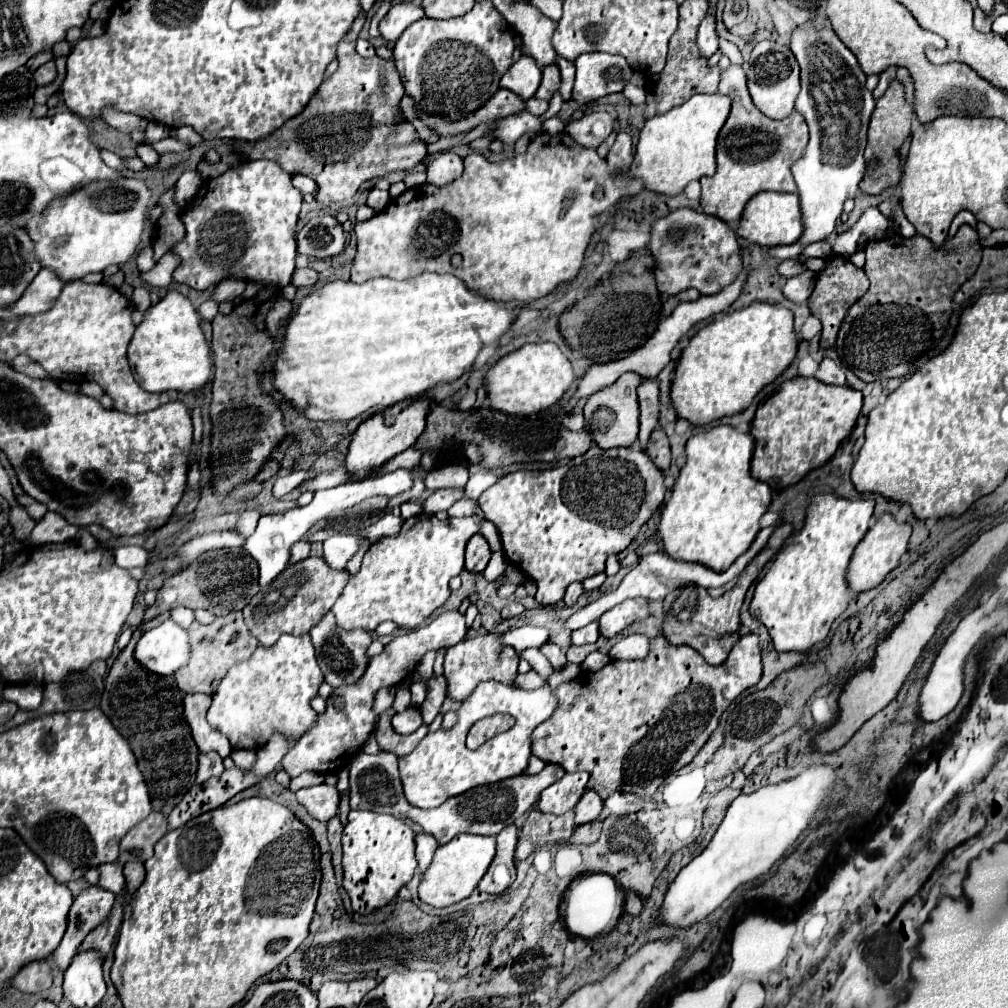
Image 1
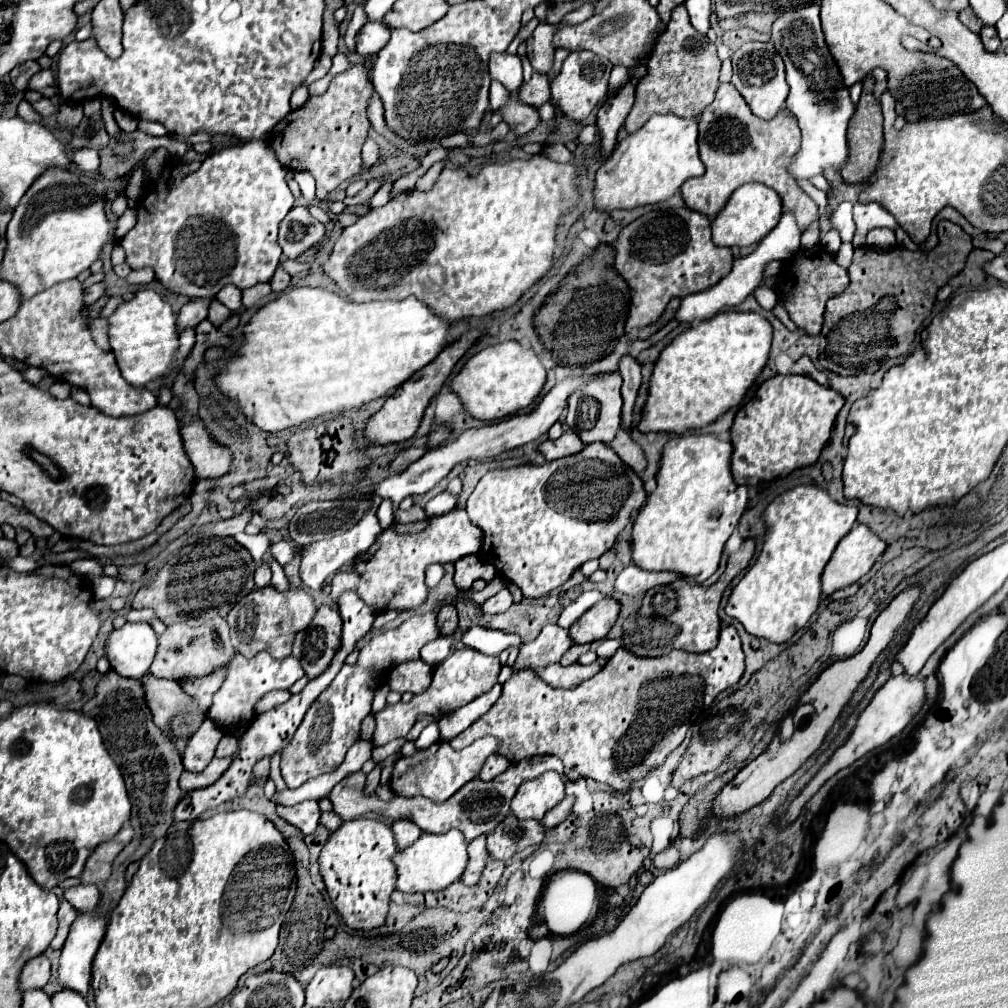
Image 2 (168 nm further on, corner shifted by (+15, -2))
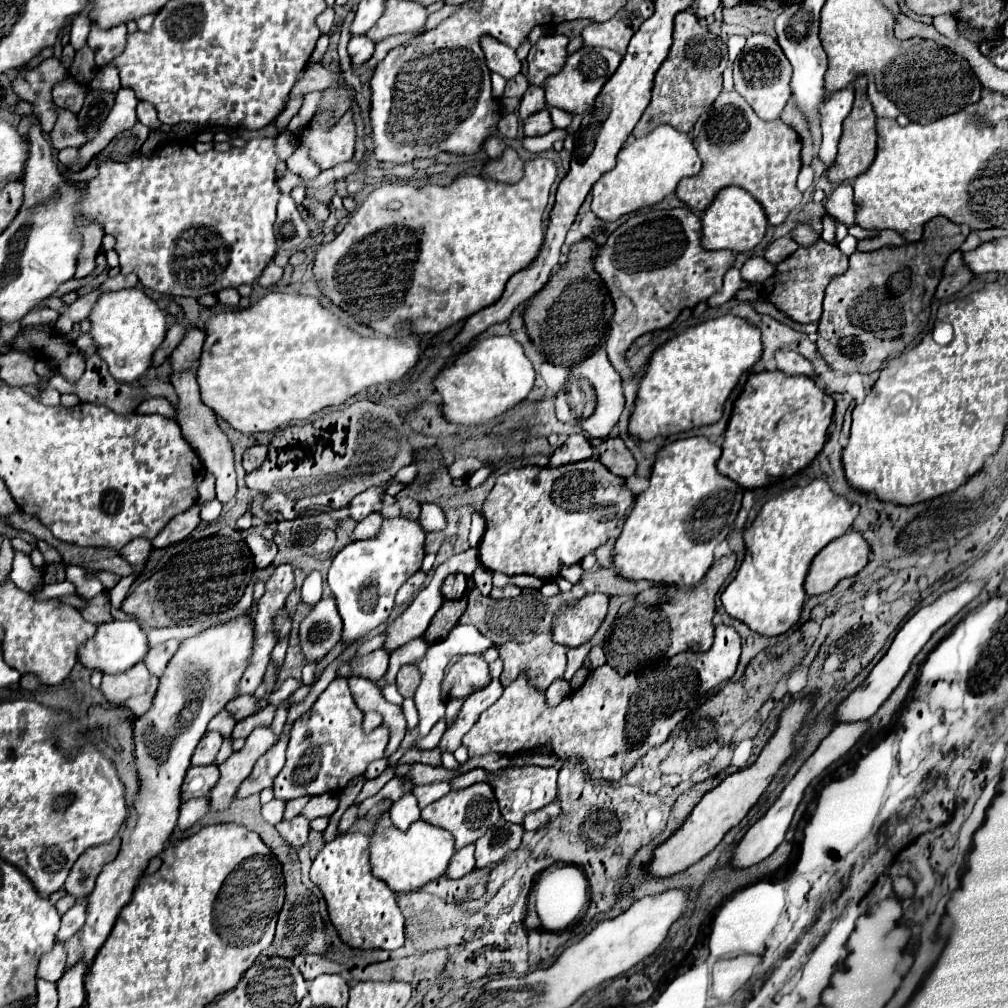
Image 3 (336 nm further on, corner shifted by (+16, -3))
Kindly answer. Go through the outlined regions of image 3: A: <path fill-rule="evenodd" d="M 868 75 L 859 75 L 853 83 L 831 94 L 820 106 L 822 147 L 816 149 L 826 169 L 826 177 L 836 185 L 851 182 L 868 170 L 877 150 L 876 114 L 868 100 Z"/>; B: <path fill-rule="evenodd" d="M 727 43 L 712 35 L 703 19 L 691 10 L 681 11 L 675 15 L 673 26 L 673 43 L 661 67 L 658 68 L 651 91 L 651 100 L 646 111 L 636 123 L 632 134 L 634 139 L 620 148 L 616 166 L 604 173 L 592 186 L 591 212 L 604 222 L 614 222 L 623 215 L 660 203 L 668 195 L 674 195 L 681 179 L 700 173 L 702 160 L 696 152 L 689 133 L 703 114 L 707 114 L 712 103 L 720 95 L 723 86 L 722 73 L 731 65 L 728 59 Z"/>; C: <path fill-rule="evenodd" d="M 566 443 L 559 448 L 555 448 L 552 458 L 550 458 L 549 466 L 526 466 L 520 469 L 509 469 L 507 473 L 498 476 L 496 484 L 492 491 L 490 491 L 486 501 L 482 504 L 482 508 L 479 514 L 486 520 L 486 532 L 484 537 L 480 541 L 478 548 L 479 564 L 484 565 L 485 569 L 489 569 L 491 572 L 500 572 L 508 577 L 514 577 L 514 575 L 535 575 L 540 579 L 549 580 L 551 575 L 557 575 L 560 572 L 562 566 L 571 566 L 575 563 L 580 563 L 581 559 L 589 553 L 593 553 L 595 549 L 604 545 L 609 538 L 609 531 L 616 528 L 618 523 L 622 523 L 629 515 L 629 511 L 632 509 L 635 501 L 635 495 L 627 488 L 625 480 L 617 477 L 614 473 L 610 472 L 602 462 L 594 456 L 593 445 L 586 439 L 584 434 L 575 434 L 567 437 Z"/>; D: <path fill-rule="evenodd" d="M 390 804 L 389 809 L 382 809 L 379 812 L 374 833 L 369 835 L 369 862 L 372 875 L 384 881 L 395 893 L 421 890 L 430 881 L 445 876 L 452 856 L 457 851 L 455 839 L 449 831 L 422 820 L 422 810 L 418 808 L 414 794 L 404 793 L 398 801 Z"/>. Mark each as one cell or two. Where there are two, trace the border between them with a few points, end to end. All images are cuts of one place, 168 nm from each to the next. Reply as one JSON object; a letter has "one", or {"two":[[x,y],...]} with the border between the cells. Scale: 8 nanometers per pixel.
{"A":{"two":[[849,85],[854,93],[851,109],[842,121],[836,154],[827,170]]},"B":{"two":[[688,134],[673,128],[669,124],[659,124],[644,136],[634,138]]},"C":{"two":[[595,457],[569,462],[557,467],[548,466]]},"D":{"two":[[389,809],[391,822],[400,829],[405,829],[416,818],[420,818]]}}

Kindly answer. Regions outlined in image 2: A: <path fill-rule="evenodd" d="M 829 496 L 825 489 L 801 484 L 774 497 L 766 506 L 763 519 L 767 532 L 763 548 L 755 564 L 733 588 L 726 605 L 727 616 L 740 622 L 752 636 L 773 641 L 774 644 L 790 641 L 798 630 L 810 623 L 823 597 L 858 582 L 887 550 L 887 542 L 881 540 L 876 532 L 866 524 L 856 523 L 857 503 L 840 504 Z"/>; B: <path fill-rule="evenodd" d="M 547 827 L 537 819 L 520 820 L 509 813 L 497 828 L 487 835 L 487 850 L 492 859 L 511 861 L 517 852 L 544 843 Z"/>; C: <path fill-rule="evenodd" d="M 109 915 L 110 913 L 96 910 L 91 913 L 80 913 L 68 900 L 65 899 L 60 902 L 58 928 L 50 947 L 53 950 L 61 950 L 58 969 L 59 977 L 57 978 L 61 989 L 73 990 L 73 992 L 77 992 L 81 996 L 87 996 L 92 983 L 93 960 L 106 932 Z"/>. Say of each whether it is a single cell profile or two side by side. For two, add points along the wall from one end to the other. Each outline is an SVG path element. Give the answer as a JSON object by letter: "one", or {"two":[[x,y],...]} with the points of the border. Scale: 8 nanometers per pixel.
{"A":{"two":[[856,523],[834,547],[830,558],[824,565],[820,578],[821,594],[823,596]]},"B":"one","C":{"two":[[80,913],[72,922],[64,939],[62,949]]}}

